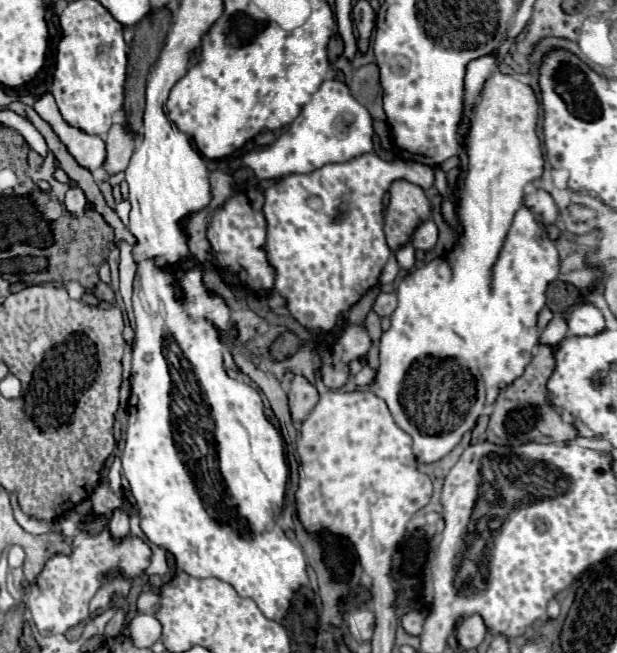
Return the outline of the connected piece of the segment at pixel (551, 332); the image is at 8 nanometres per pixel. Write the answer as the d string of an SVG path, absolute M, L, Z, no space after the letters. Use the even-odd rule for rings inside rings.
M564 312L564 314L556 314L556 316L550 320L550 324L546 326L540 342L542 342L542 344L558 346L558 344L566 338L566 332L568 332L568 328L566 328L566 312Z

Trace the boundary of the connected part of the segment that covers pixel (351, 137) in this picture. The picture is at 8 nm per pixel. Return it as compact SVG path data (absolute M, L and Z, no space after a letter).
M326 80L310 102L302 106L298 118L272 144L244 154L244 164L254 170L258 180L268 180L290 174L308 174L330 162L352 160L372 152L372 120L374 116L350 94L350 88L344 82Z

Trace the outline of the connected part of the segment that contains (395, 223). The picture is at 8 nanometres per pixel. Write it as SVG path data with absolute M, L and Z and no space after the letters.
M396 180L390 186L390 202L384 218L386 242L392 252L412 240L414 230L428 220L432 214L432 204L426 192L406 180Z

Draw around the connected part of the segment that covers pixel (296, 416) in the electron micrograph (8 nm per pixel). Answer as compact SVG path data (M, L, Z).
M296 376L292 380L292 390L288 394L290 400L290 412L292 412L292 420L304 420L314 404L318 404L318 388L304 376Z

